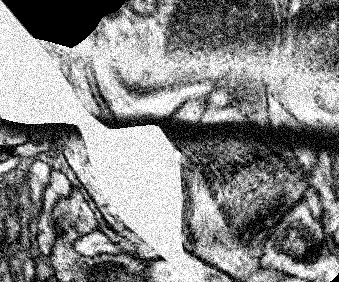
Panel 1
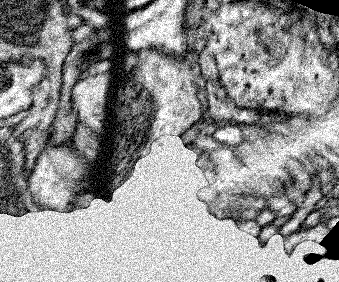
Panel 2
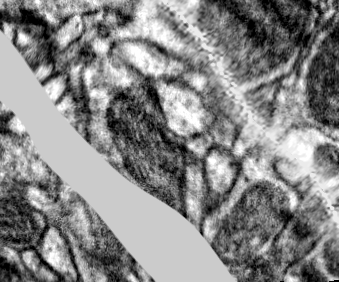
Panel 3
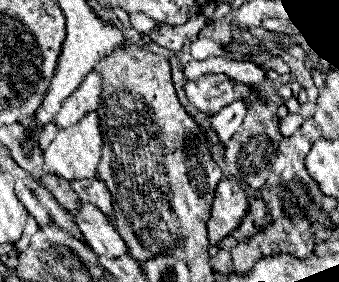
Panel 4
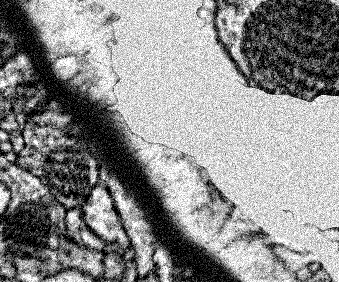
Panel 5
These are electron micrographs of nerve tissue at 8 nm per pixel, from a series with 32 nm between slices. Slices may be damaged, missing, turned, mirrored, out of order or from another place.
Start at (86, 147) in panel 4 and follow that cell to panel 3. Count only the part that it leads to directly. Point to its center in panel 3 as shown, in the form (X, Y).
(183, 114)

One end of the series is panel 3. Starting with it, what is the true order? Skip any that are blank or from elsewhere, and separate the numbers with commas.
3, 5, 1, 4, 2

